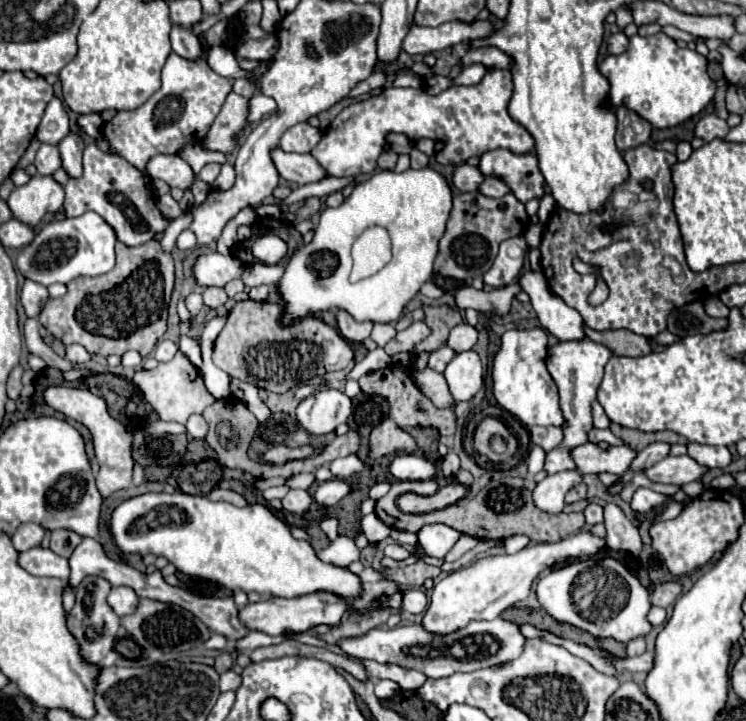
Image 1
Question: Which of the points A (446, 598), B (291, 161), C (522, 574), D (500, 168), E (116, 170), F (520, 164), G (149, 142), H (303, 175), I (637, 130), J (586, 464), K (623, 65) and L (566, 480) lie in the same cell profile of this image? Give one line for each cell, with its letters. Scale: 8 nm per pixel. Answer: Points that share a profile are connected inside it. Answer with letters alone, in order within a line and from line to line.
A C
B H
D F
E
G
I
J
K
L

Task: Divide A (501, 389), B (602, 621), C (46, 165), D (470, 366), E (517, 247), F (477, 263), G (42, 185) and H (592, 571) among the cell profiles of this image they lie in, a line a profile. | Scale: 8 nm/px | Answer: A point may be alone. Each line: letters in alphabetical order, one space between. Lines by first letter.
A
B H
C
D
E
F
G

